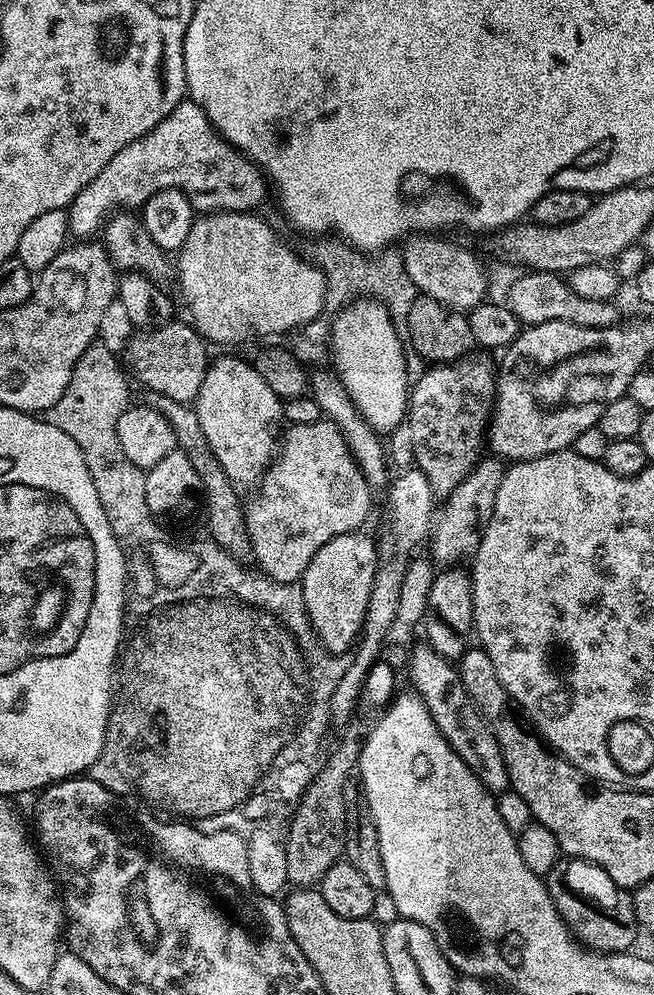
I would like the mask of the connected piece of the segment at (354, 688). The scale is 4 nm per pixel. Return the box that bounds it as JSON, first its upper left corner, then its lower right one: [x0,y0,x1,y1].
[330,466,438,713]

